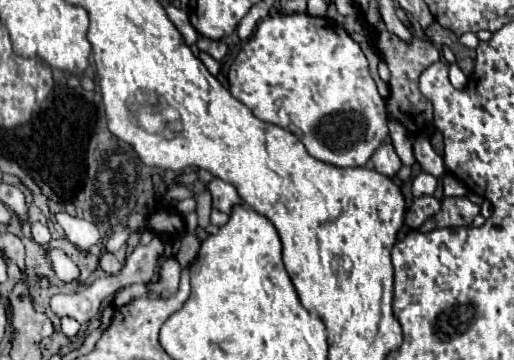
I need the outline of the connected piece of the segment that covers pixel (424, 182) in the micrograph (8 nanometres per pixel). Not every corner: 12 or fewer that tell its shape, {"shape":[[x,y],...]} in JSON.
{"shape":[[419,172],[413,178],[413,196],[433,196],[437,178]]}

